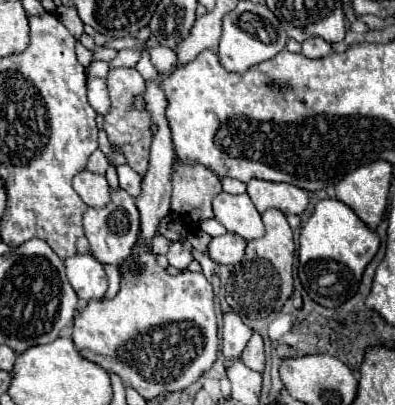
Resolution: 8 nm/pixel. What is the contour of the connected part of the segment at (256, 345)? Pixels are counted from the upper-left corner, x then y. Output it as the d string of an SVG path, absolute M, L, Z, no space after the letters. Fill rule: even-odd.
M254 333L252 339L248 341L242 353L242 363L246 363L246 367L250 367L252 371L258 371L258 373L264 371L264 343L258 333Z

